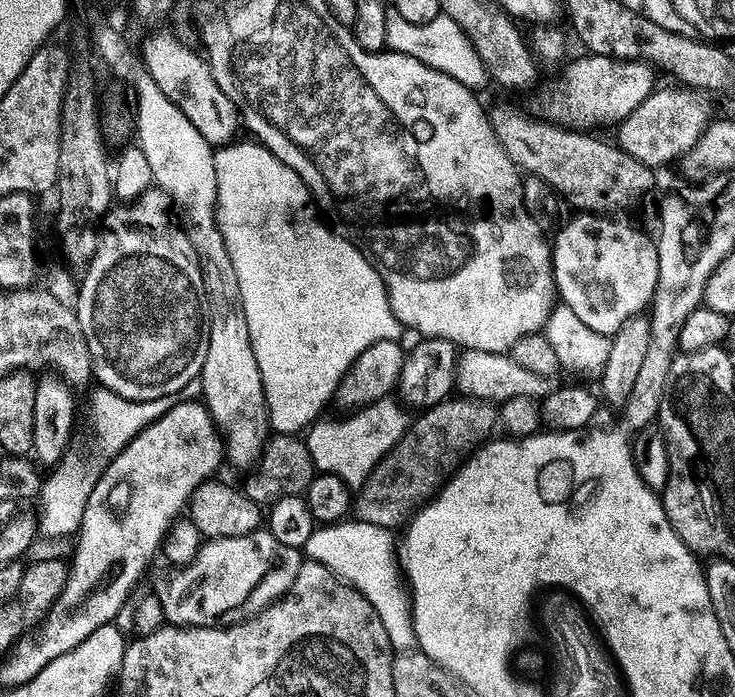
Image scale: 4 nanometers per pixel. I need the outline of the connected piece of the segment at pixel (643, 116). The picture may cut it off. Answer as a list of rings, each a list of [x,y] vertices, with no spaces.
[[[664,88],[661,92],[660,89],[651,92],[643,104],[639,104],[627,118],[615,125],[615,143],[626,154],[644,161],[649,168],[660,170],[674,156],[688,152],[705,127],[704,108],[698,101],[691,100],[684,92]]]

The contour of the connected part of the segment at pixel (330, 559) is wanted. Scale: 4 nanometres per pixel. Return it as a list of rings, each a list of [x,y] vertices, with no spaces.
[[[352,518],[347,522],[317,527],[304,543],[302,552],[309,559],[319,560],[342,580],[363,592],[370,606],[378,610],[393,649],[397,653],[408,654],[417,647],[414,608],[410,603],[409,589],[402,579],[401,565],[396,565],[396,548],[392,545],[392,536],[393,533],[387,528]]]

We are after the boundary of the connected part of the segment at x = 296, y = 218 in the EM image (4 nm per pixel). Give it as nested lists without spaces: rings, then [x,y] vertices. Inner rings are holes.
[[[233,142],[217,147],[214,152],[214,170],[216,171],[216,225],[226,242],[226,254],[230,254],[230,262],[234,262],[234,274],[238,274],[238,290],[242,294],[242,306],[246,314],[246,326],[250,330],[250,342],[254,350],[254,358],[258,362],[258,370],[262,374],[262,386],[264,387],[264,397],[268,408],[269,427],[281,435],[293,435],[307,429],[323,412],[324,403],[333,399],[337,385],[340,384],[341,377],[352,363],[348,356],[353,356],[355,360],[362,350],[368,348],[368,344],[356,344],[356,340],[308,340],[308,322],[340,322],[340,312],[346,308],[354,306],[368,306],[368,298],[376,296],[388,296],[384,289],[384,278],[379,276],[374,270],[374,266],[368,261],[368,257],[360,251],[355,243],[343,240],[336,232],[331,232],[322,221],[316,217],[318,213],[317,205],[314,203],[312,193],[302,182],[302,178],[290,166],[286,166],[272,153],[271,147],[263,148],[260,144],[240,144]]]

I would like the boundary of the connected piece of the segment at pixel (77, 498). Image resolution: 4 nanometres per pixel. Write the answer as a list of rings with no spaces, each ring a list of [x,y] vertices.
[[[191,386],[177,387],[174,392],[176,397],[173,397],[172,394],[167,394],[164,397],[144,401],[127,400],[126,397],[120,397],[118,392],[112,388],[111,390],[108,388],[94,389],[88,396],[88,424],[92,427],[92,449],[88,452],[89,465],[82,457],[70,456],[71,454],[65,455],[63,459],[55,465],[54,471],[56,471],[56,473],[54,473],[49,480],[47,477],[42,484],[42,497],[44,496],[43,523],[56,524],[61,520],[64,524],[72,524],[72,526],[79,525],[80,517],[84,514],[84,499],[91,494],[93,486],[96,485],[96,477],[99,473],[103,472],[104,465],[116,457],[118,453],[147,426],[147,424],[153,424],[158,418],[162,418],[162,414],[169,412],[178,401],[182,404],[190,402],[191,400],[199,401],[202,396],[201,389],[196,386],[193,386],[193,388],[190,387]]]

